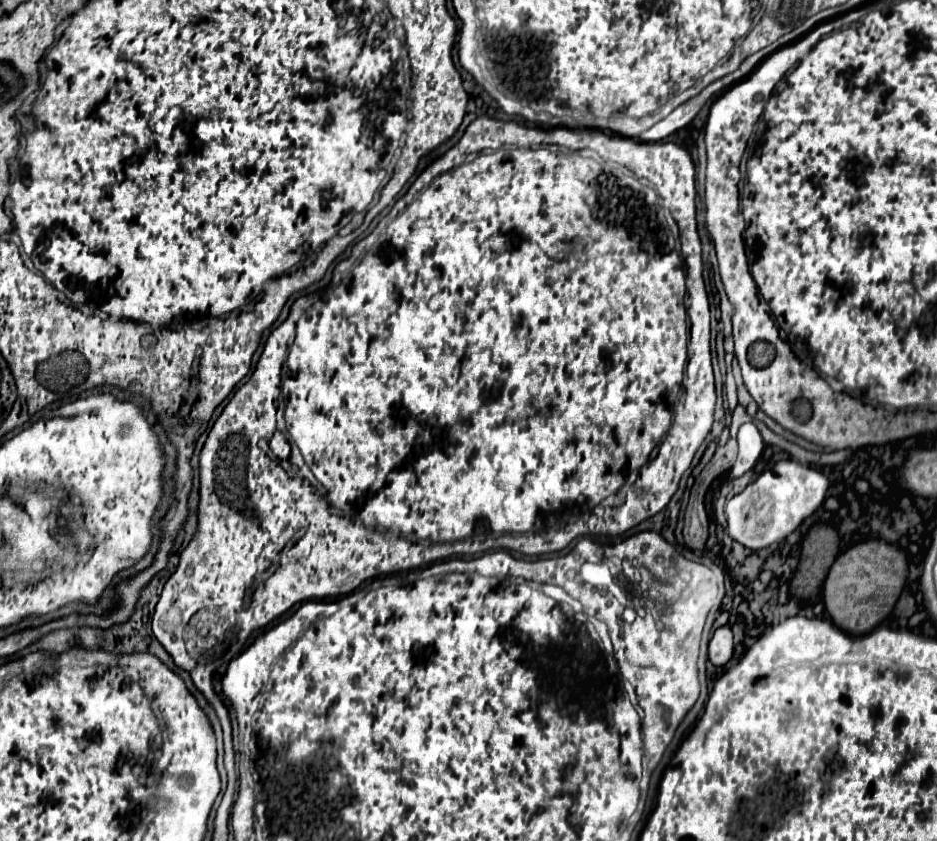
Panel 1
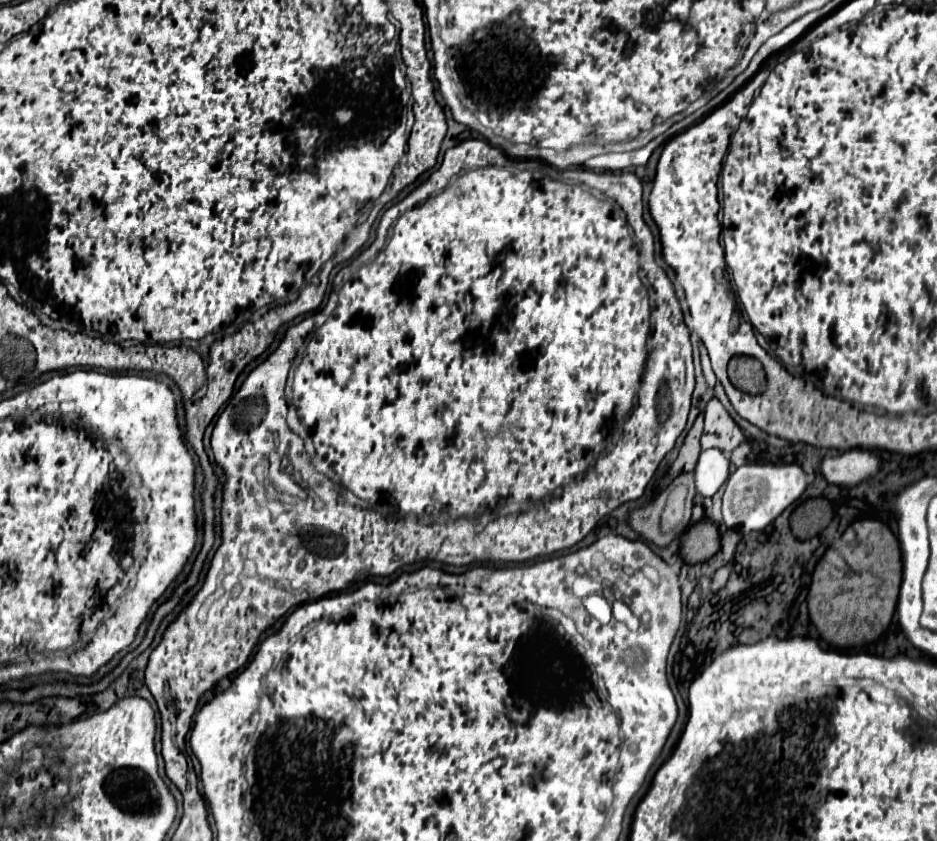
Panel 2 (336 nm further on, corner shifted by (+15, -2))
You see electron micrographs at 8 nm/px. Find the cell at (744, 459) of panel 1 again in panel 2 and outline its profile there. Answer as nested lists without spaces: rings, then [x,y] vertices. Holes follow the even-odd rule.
[[[722,449],[702,451],[694,475],[698,493],[704,497],[712,497],[730,475],[730,457]]]

